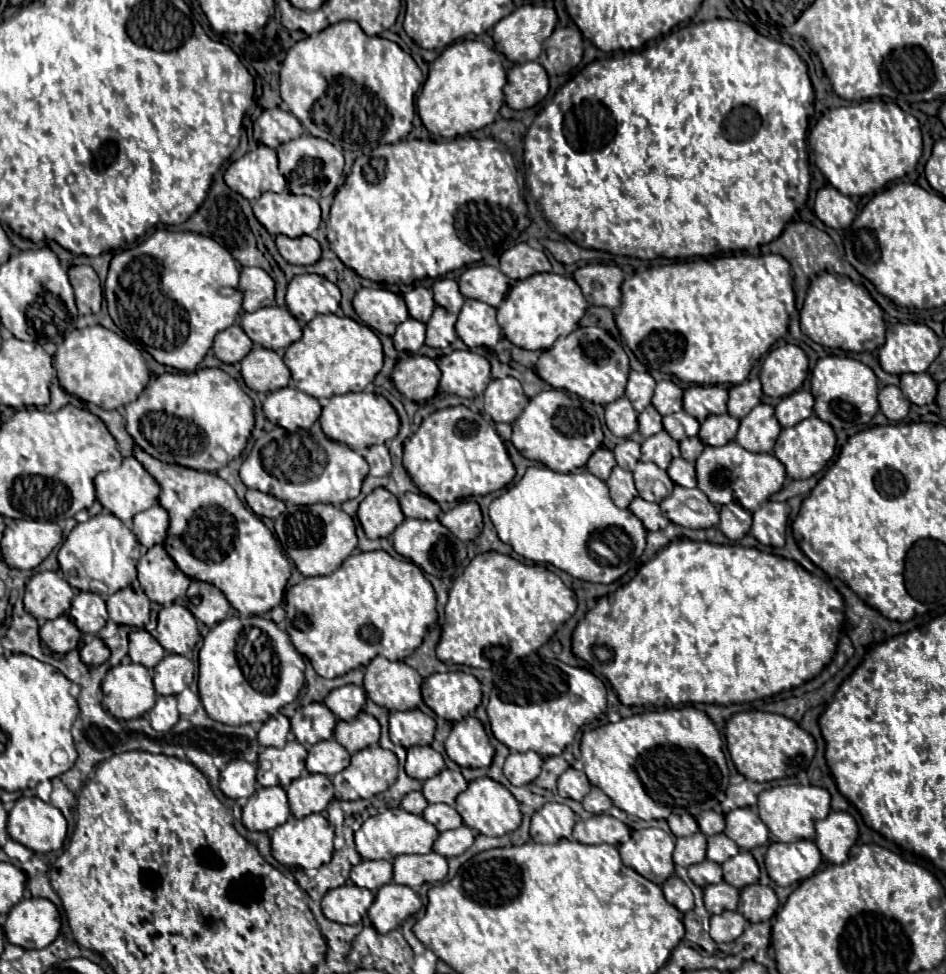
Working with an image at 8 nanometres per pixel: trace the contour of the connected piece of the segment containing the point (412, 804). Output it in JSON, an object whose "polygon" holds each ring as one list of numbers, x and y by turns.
{"polygon":[[410,792,410,794,406,794,404,800,402,800,402,808,404,808,406,812,410,812,410,814,418,814,418,816,420,816,426,806,428,806,428,802,426,802,426,798,422,796,422,792]]}

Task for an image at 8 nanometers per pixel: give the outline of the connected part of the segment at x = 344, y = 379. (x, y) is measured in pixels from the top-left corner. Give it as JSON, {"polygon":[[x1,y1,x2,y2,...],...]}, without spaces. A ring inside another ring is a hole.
{"polygon":[[318,314,310,320,304,326,304,336,290,344,284,354,294,386,314,398,362,392,382,370,382,358,382,342,368,326,336,314]]}

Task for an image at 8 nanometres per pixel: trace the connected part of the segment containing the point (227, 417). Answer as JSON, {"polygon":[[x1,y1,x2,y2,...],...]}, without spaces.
{"polygon":[[200,368,190,374,162,374,126,406,126,430,150,456,204,472,218,472,234,458,240,458,254,428,254,402,238,382,220,368]]}

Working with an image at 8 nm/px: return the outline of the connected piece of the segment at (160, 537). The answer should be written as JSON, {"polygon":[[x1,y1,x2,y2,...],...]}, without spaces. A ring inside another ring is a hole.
{"polygon":[[154,504,152,508,134,516,132,532,136,534,138,542,146,548,162,544,166,538,166,530,168,530,168,514,160,504]]}

